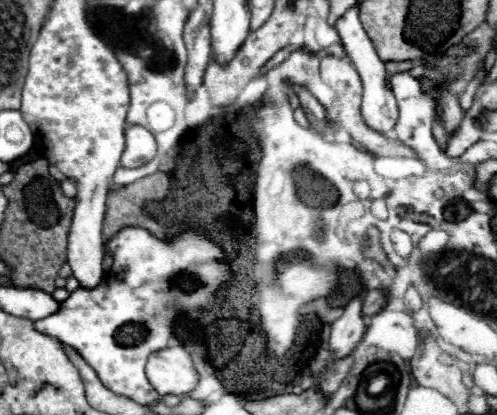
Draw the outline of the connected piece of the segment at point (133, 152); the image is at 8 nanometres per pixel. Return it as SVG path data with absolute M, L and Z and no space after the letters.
M128 126L124 132L126 148L122 154L124 168L138 168L148 164L156 156L156 140L152 132L142 126Z

